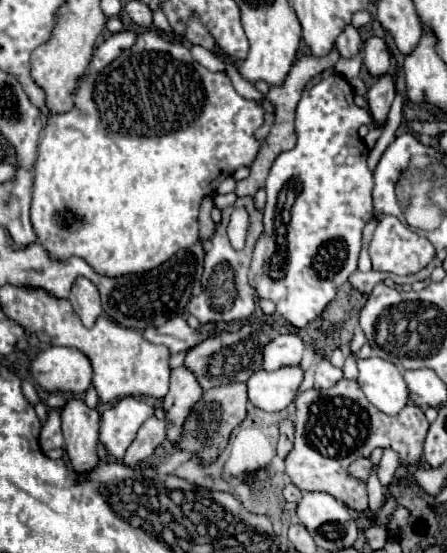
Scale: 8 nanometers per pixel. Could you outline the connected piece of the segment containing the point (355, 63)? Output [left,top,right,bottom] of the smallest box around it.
[335,54,363,78]

